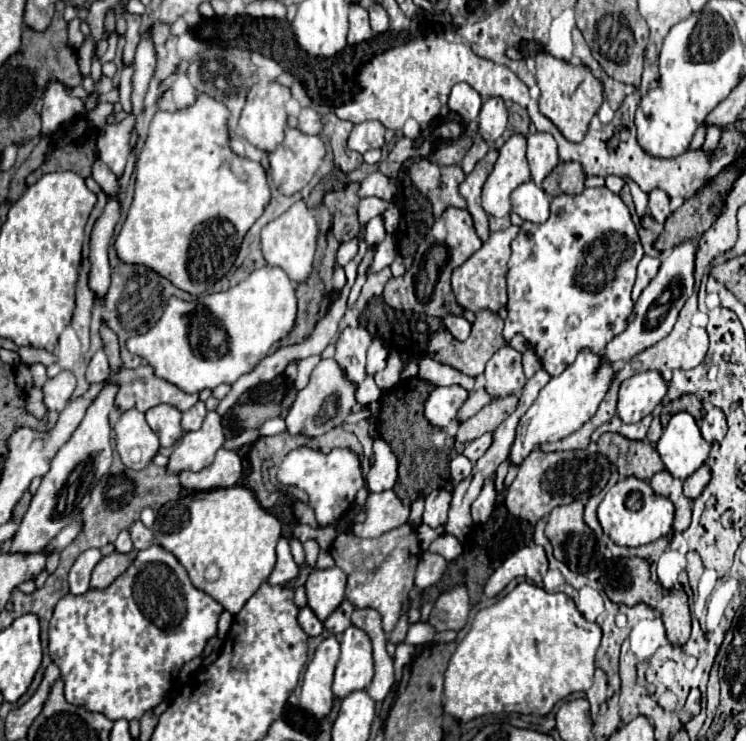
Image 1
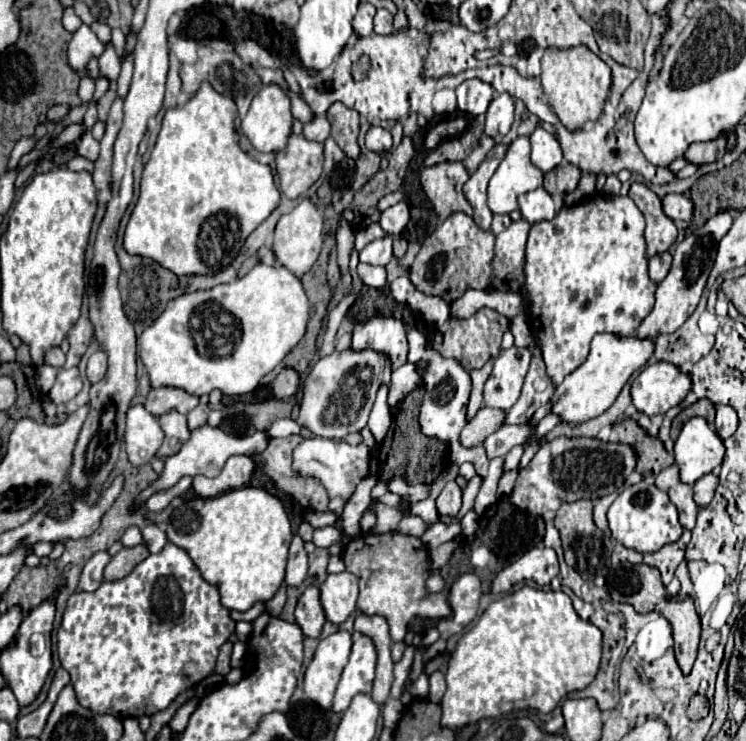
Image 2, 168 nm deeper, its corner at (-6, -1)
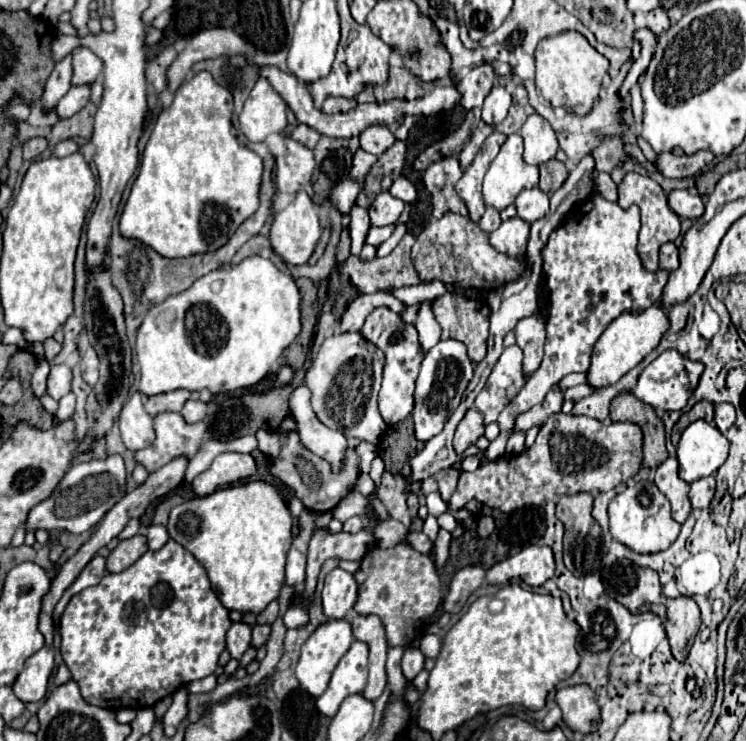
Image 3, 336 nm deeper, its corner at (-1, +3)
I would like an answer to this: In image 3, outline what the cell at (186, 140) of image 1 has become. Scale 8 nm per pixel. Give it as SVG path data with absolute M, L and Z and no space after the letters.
M208 71L192 75L174 93L170 107L162 109L154 131L146 143L138 177L120 217L120 233L132 239L144 239L164 257L184 257L204 251L216 251L226 245L232 233L258 209L258 187L262 177L262 159L236 141L232 127L232 93L220 87Z

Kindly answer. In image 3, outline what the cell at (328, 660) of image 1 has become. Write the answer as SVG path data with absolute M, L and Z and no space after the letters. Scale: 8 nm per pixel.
M332 619L322 623L302 645L302 653L300 653L300 661L296 665L296 679L300 681L300 687L304 691L308 691L314 697L320 697L330 681L330 675L334 671L334 667L338 665L338 661L344 657L344 653L350 649L354 641L352 635L352 627L346 619Z

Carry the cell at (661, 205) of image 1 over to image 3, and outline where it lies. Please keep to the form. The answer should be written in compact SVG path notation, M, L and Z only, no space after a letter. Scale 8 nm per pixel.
M672 191L668 195L670 209L682 219L698 219L704 213L704 201L692 191Z

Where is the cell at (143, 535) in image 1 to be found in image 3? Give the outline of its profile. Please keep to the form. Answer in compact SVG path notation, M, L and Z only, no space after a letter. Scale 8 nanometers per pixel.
M150 525L146 537L148 537L148 547L150 547L152 551L164 547L164 543L170 539L170 535L168 535L168 531L166 531L164 525Z

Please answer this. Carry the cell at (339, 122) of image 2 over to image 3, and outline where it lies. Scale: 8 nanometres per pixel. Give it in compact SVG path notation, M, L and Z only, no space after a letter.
M328 97L322 103L324 113L340 113L340 111L350 111L356 107L356 99L346 99L346 97Z

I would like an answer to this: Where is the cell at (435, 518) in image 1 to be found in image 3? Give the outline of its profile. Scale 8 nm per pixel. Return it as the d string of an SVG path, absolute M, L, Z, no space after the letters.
M450 467L448 471L444 471L444 473L440 475L440 481L438 481L438 483L440 483L440 495L442 495L444 503L450 501L450 495L452 495L454 489L456 489L456 483L458 483L460 473L462 473L462 469Z

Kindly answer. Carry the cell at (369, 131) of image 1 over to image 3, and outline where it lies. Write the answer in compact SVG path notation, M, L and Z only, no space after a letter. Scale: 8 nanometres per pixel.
M368 127L368 131L360 133L360 147L368 153L382 155L388 147L394 145L394 135L388 127Z

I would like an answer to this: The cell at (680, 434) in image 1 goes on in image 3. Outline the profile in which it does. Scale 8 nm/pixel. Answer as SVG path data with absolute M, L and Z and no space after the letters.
M694 421L686 427L678 443L680 477L692 483L716 473L728 457L728 447L728 439L714 425Z

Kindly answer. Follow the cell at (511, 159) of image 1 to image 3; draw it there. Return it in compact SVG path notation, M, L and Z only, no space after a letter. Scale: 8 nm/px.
M510 135L484 177L484 203L498 211L514 203L522 189L538 185L538 167L522 159L522 137Z

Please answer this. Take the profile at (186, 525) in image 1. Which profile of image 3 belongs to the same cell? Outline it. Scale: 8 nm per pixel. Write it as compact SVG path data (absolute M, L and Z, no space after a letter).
M250 481L218 489L206 497L194 497L172 509L166 527L170 537L178 541L186 551L190 551L206 569L212 591L218 595L226 609L240 613L260 613L270 601L278 599L284 585L286 553L292 543L292 515L272 485L264 481Z

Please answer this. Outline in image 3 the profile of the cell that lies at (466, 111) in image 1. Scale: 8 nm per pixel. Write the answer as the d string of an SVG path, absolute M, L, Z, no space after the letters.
M490 63L478 65L470 73L466 73L458 83L458 91L464 95L462 107L464 109L482 107L482 101L490 93L494 79L496 79L496 75L494 75L494 69Z

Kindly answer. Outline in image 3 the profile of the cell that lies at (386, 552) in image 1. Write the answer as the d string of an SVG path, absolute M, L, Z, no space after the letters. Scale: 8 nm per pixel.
M404 543L392 549L372 547L372 551L364 555L354 577L358 581L358 601L354 611L360 615L372 613L380 617L386 629L388 647L410 645L416 637L416 623L424 617L430 617L442 601L440 579L434 569L434 561Z

